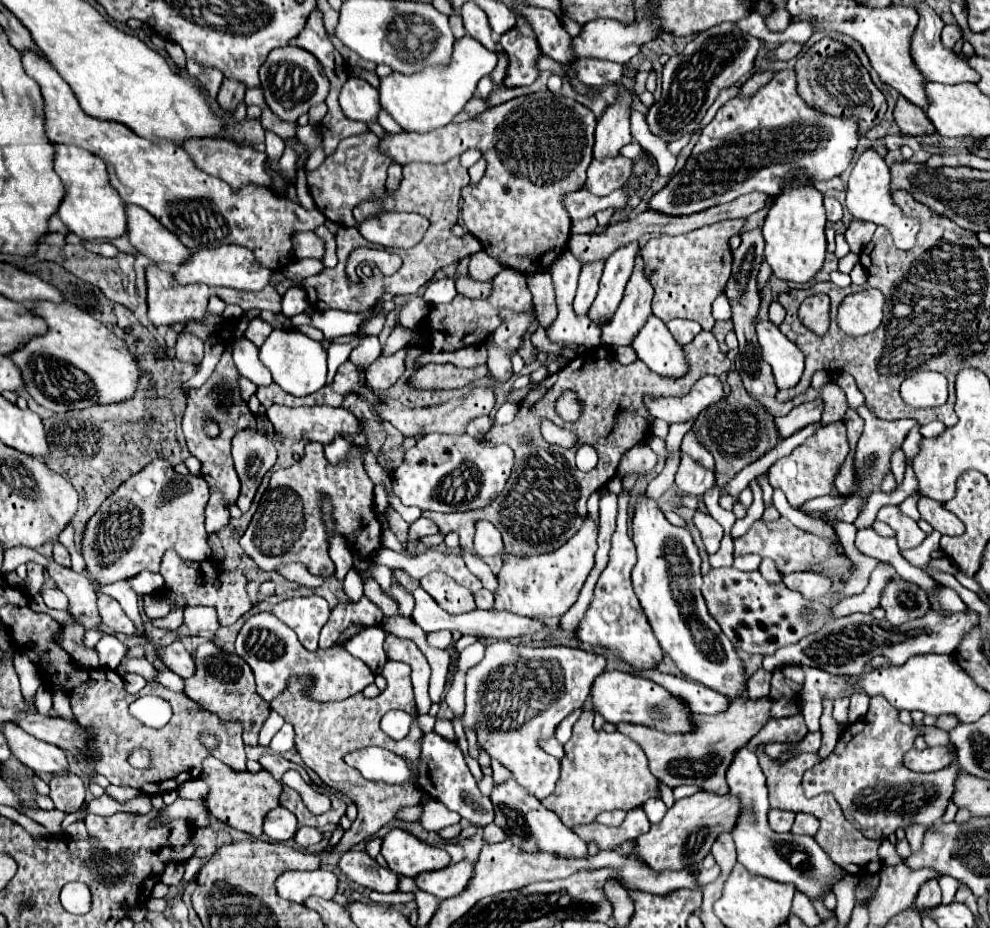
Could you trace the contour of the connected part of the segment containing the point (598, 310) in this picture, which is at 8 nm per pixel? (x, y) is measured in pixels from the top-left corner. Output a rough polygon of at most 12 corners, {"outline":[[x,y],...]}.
{"outline":[[638,243],[606,261],[588,317],[608,323],[632,271]]}

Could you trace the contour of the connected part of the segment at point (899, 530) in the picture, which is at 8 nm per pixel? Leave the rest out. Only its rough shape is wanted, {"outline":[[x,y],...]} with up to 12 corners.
{"outline":[[886,505],[876,519],[896,531],[900,549],[918,547],[926,533],[896,505]]}

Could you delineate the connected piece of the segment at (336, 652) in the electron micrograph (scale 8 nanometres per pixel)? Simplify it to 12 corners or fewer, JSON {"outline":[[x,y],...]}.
{"outline":[[272,613],[246,619],[236,655],[268,703],[294,675],[324,677],[324,701],[374,683],[338,645],[304,649]]}

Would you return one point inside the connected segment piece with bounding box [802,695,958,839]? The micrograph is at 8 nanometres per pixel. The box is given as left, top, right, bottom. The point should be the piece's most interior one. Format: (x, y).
(865, 772)

